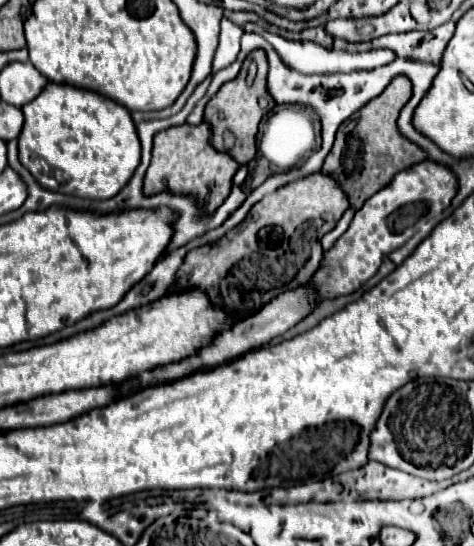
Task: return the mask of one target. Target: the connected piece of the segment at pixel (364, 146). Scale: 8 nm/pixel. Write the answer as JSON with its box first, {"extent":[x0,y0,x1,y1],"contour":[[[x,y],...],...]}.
{"extent":[321,76,427,208],"contour":[[[397,76],[377,98],[373,98],[369,104],[365,104],[349,120],[341,124],[335,144],[325,158],[321,172],[325,172],[337,182],[337,186],[345,192],[353,208],[361,208],[365,200],[363,196],[365,190],[367,198],[371,198],[375,192],[387,186],[397,172],[427,158],[427,154],[419,146],[411,144],[397,132],[397,116],[409,98],[411,98],[411,82],[405,76]]]}

